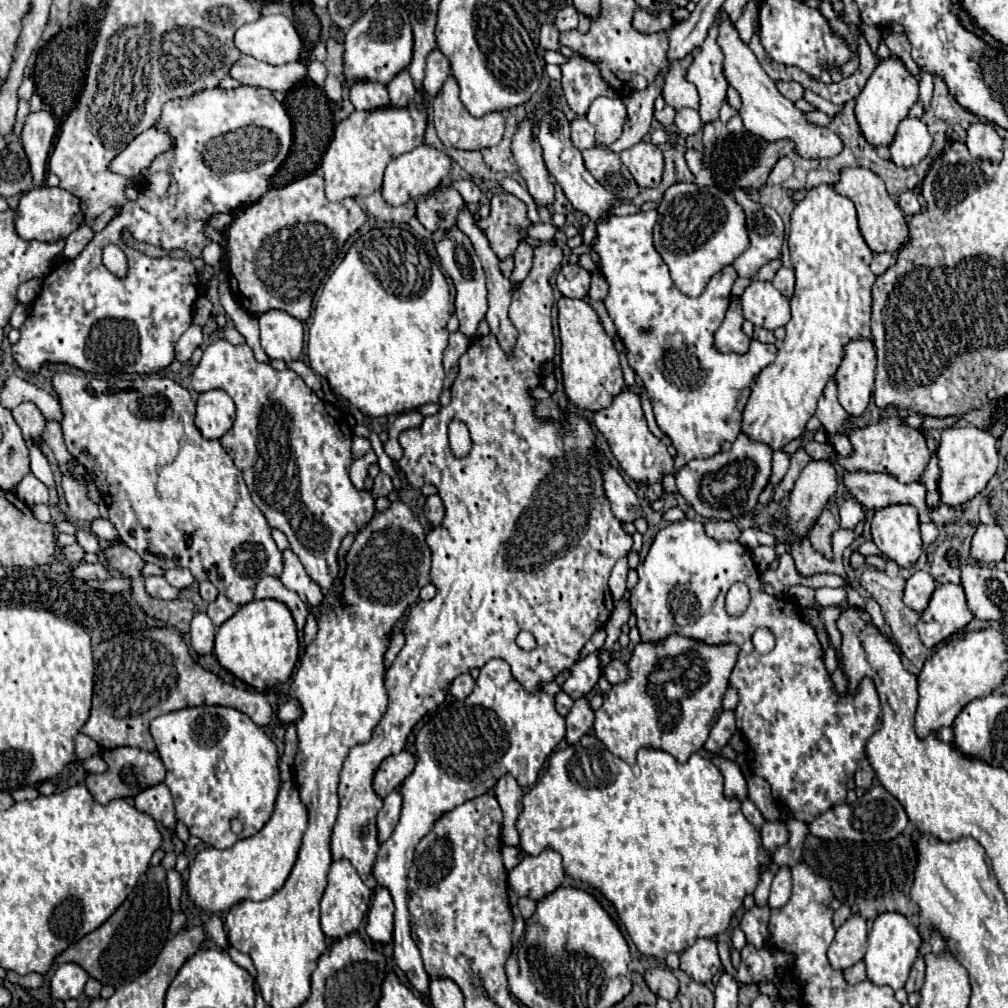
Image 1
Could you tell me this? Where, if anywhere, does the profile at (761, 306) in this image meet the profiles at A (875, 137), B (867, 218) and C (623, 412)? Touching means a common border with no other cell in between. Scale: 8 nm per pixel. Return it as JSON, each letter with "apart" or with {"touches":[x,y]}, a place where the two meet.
{"A":"apart","B":"apart","C":"apart"}

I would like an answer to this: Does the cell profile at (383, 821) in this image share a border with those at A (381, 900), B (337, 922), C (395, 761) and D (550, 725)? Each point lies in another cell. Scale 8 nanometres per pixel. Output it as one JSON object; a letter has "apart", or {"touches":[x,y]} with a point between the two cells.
{"A":"apart","B":"apart","C":{"touches":[390,792]},"D":{"touches":[399,817]}}

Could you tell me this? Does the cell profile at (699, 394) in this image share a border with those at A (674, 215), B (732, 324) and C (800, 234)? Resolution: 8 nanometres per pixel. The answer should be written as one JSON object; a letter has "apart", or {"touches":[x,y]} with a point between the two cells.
{"A":{"touches":[669,269]},"B":{"touches":[719,327]},"C":{"touches":[752,386]}}

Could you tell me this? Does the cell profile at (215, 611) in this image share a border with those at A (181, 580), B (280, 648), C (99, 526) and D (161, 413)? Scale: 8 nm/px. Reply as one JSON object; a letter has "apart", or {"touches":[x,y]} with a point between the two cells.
{"A":"apart","B":{"touches":[229,617]},"C":"apart","D":{"touches":[229,599]}}

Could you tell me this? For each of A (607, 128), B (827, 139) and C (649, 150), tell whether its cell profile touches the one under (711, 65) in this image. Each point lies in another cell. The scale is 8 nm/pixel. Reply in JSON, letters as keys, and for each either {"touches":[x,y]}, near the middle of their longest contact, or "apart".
{"A":"apart","B":{"touches":[723,53]},"C":"apart"}

